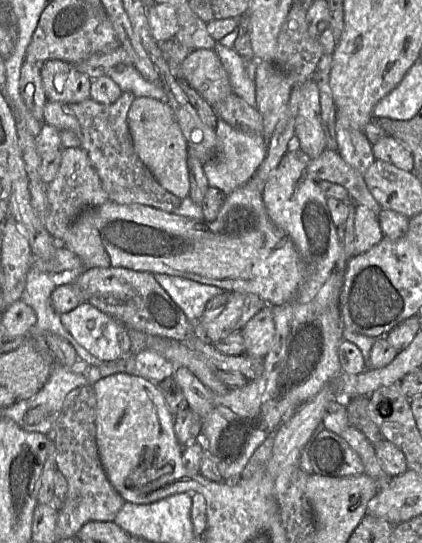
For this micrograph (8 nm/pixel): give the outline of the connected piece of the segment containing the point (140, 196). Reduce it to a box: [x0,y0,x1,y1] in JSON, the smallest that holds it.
[43,92,182,213]

